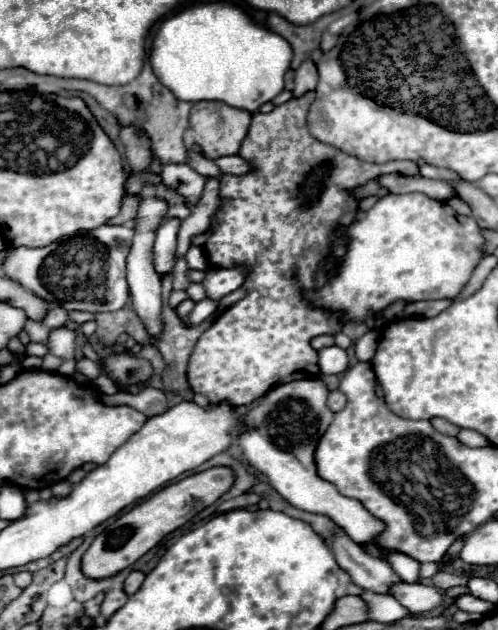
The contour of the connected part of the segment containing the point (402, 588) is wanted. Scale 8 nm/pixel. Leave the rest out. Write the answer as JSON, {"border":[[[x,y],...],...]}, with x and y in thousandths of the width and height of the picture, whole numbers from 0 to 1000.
{"border":[[[799,924],[787,933],[787,946],[823,971],[823,975],[851,975],[888,962],[888,946],[871,930],[851,930],[843,924],[819,927]]]}

